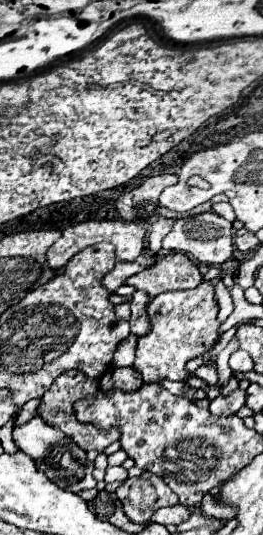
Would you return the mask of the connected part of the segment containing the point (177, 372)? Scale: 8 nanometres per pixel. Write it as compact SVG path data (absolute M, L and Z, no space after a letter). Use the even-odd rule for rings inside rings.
M202 281L196 289L190 291L168 291L156 295L150 299L146 313L150 321L150 333L138 337L132 369L140 373L144 385L160 383L162 379L186 381L192 375L186 369L186 363L210 351L218 339L218 303L214 299L214 287Z

